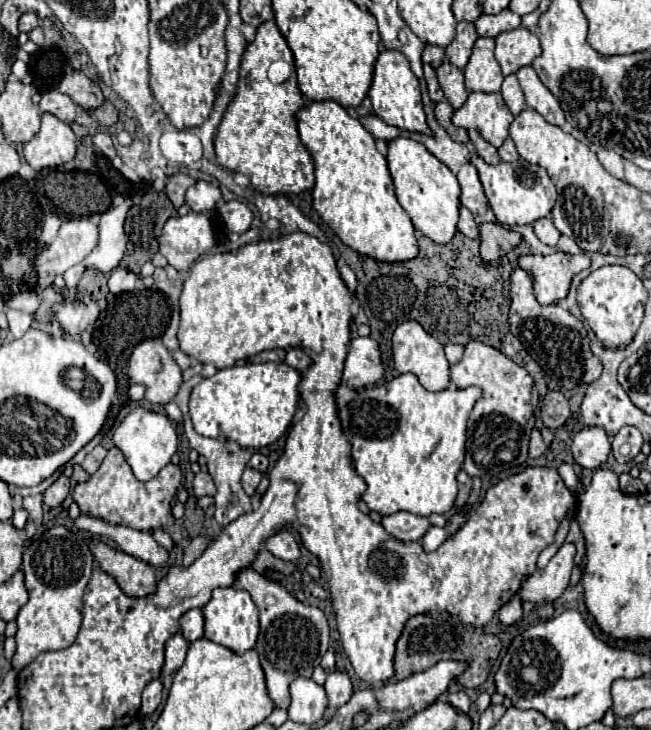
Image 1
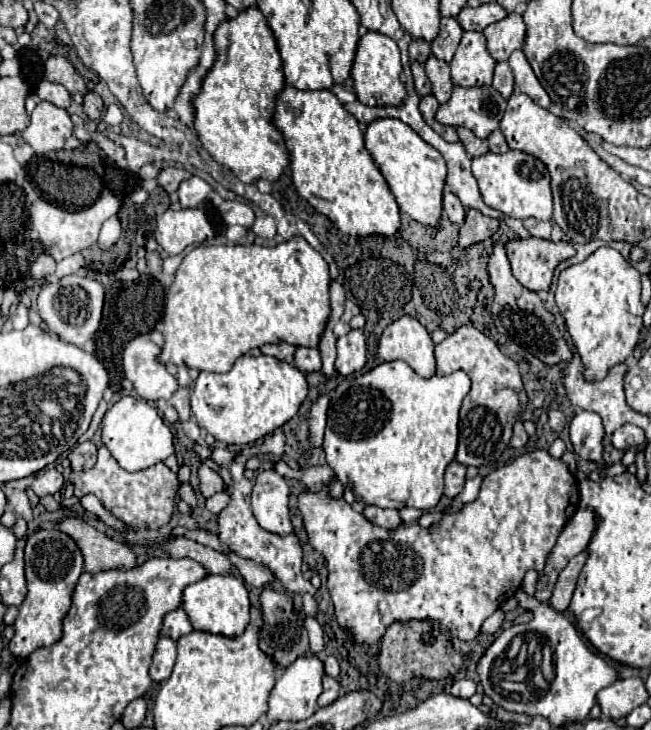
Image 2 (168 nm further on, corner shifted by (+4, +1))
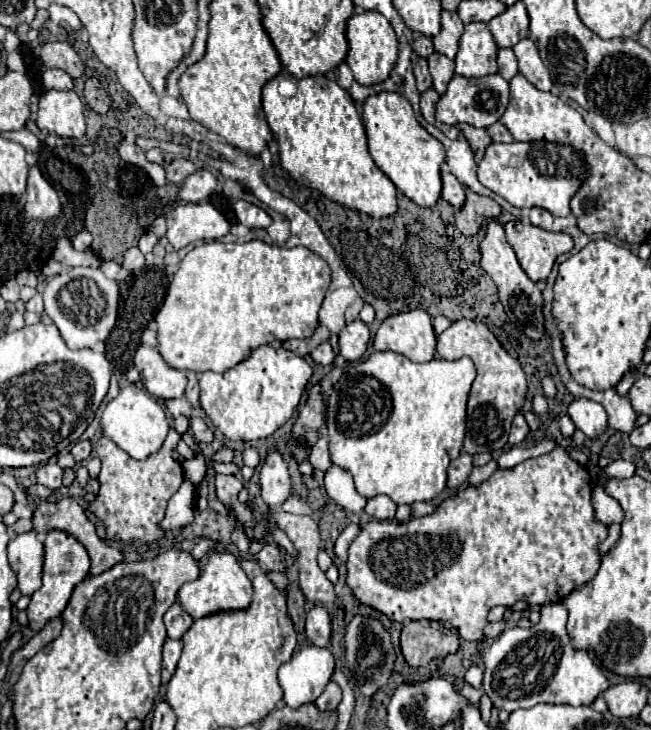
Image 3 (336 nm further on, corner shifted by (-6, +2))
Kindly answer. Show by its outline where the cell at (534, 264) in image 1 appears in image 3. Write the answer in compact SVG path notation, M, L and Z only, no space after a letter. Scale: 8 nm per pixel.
M508 221L504 229L508 243L532 281L544 281L550 275L556 257L568 253L574 245L570 235L552 233L532 223Z

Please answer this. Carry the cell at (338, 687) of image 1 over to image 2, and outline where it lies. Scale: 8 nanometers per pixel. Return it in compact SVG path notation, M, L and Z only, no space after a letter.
M324 674L324 692L318 698L318 704L320 706L328 706L328 704L332 704L338 698L340 698L340 684L338 684L338 680L328 676L328 674Z

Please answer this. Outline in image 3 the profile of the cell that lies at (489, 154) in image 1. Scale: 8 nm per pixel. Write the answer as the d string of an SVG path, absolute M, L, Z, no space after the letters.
M460 123L458 127L460 127L462 135L468 139L470 147L472 147L472 151L474 151L476 161L480 161L480 159L484 157L484 151L486 151L488 143L492 143L492 139L490 139L488 131L486 131L486 129L476 129L476 127L468 125L468 123Z

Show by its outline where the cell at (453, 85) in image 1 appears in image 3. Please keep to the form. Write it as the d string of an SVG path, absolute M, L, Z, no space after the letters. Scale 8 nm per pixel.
M432 53L428 57L428 67L430 67L430 75L432 75L432 87L444 95L450 79L454 77L454 61L448 59L446 55L440 53Z

